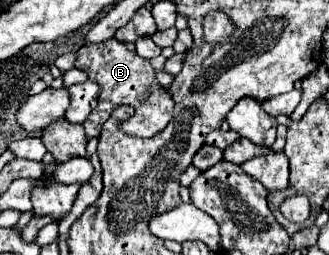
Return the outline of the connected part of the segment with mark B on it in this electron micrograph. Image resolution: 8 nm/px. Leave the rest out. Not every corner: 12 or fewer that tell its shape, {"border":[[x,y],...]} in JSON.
{"border":[[133,43],[83,45],[75,67],[101,87],[85,119],[99,137],[119,105],[135,115],[121,124],[153,137],[173,115],[173,99]]}

